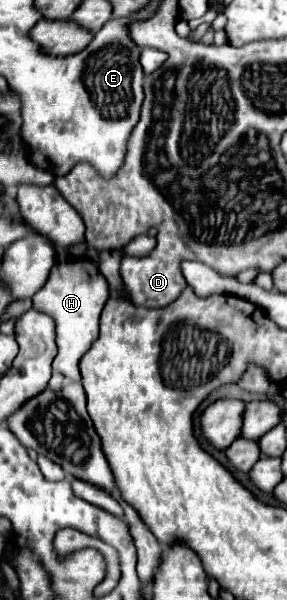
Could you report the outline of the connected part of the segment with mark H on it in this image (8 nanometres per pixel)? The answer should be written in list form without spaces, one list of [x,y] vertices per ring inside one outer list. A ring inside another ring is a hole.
[[[77,256],[67,262],[57,262],[51,268],[43,290],[33,296],[33,308],[39,312],[49,314],[55,320],[55,342],[57,342],[57,356],[53,360],[53,370],[63,374],[71,382],[79,382],[79,358],[89,350],[91,342],[99,336],[99,316],[105,308],[109,298],[109,286],[103,274],[97,270],[97,264],[89,258]]]

